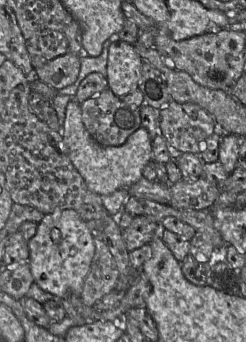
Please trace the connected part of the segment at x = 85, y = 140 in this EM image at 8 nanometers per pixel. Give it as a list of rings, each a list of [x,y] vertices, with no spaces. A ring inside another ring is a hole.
[[[75,98],[66,106],[61,135],[74,168],[83,178],[87,188],[99,196],[108,196],[119,189],[127,189],[142,178],[145,165],[152,161],[151,139],[144,127],[140,126],[120,146],[101,146],[84,127],[80,103]]]

